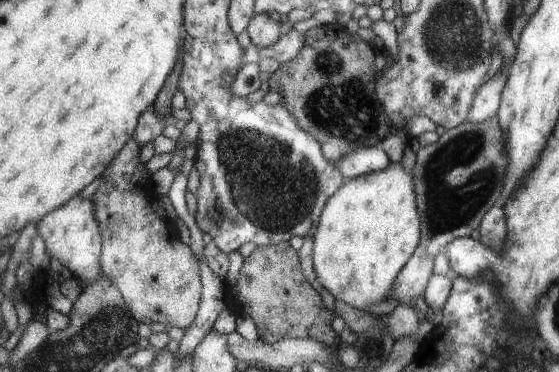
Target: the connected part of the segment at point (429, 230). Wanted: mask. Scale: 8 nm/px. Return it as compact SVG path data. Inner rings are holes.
M491 116L483 122L467 122L464 121L454 129L445 129L445 132L439 136L437 142L429 144L429 146L420 147L415 153L415 164L409 174L413 176L414 180L414 194L417 196L418 205L420 207L420 217L421 217L421 237L418 241L418 247L414 251L414 254L410 257L410 261L403 266L402 271L398 274L398 278L395 281L394 288L390 290L390 294L385 299L397 300L398 304L405 304L409 306L420 305L418 297L424 294L426 291L427 282L432 274L433 261L435 256L443 251L445 247L454 241L455 238L470 236L472 230L478 229L482 223L482 219L490 211L490 207L498 202L499 190L502 190L503 174L506 173L507 158L506 158L506 138L502 132L502 128L499 127L497 116Z

